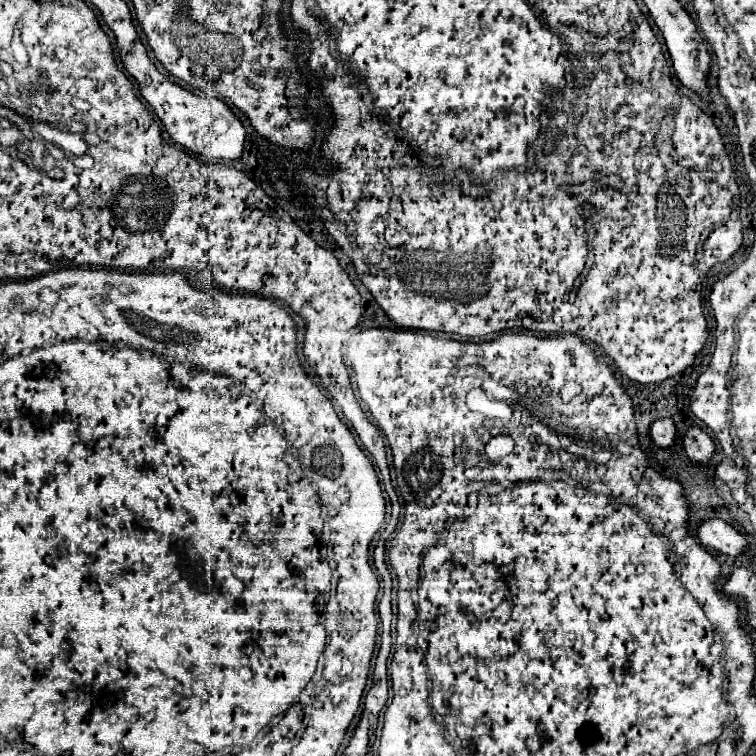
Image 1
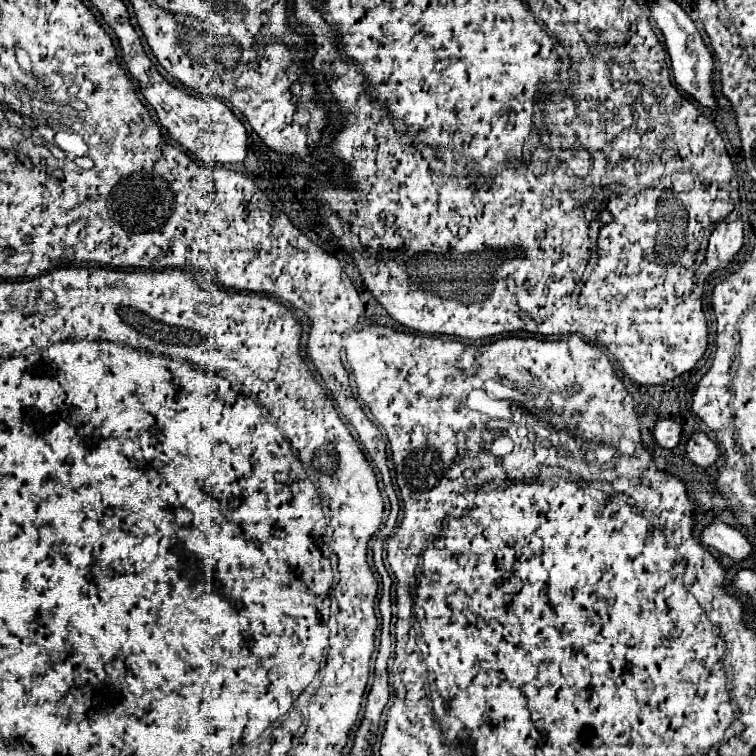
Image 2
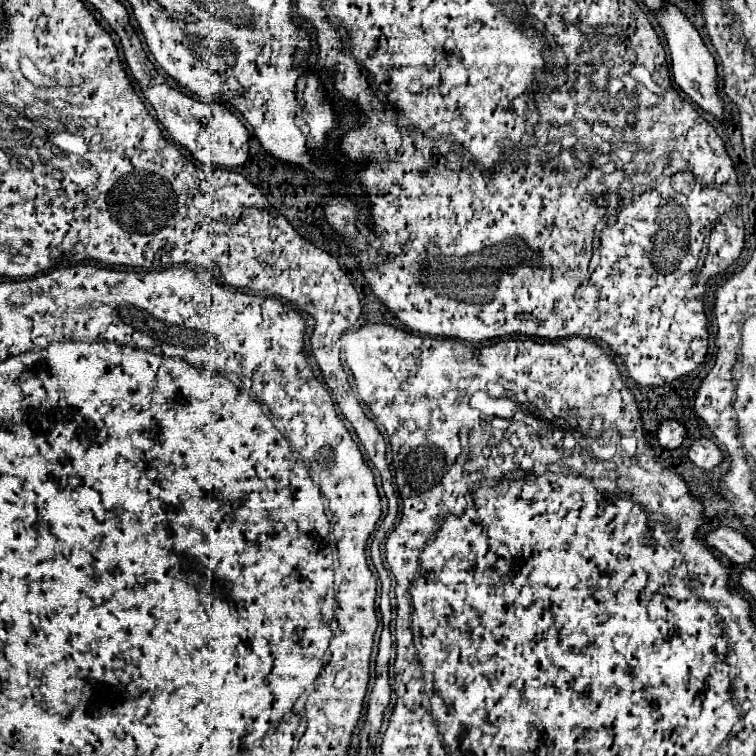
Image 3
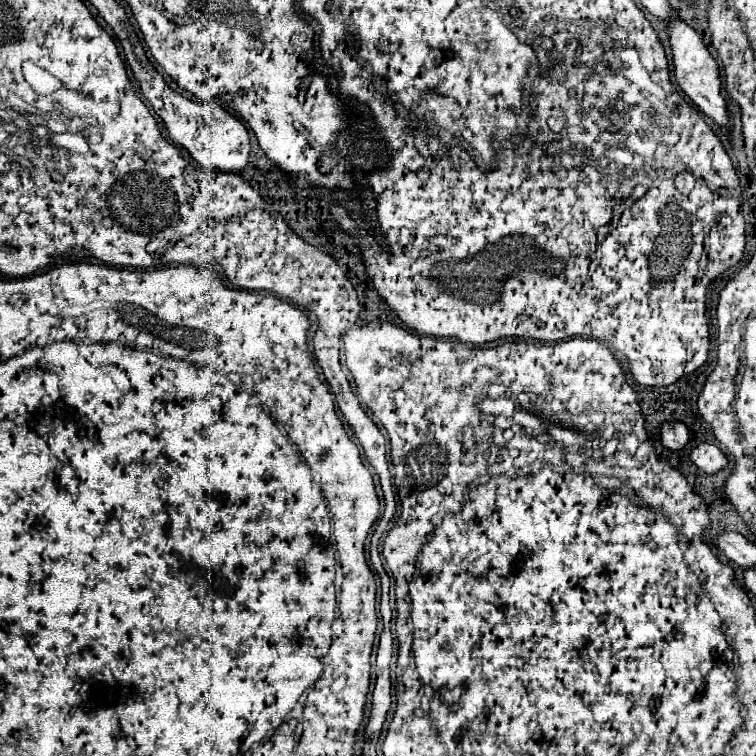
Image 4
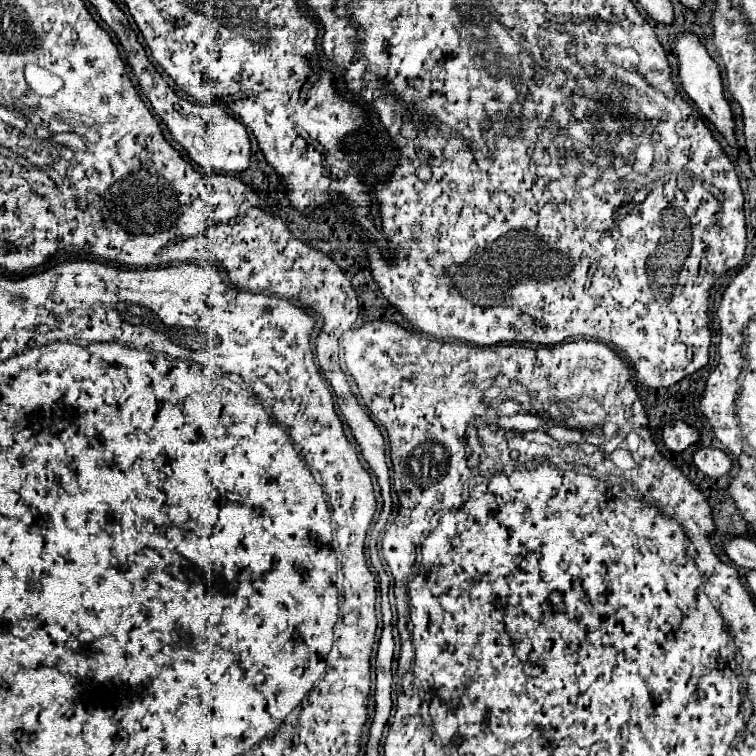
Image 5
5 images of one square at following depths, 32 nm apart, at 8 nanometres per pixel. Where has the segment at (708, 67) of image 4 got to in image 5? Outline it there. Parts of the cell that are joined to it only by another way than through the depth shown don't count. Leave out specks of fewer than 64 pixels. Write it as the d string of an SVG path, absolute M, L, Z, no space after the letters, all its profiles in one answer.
M684 32L676 40L676 58L680 64L680 82L686 90L686 94L696 102L696 106L702 110L702 114L716 126L716 130L724 136L728 146L738 154L738 144L736 144L736 136L734 136L734 116L732 116L730 106L724 98L724 88L722 88L718 64L708 56L706 48L700 44L700 40L692 32Z

